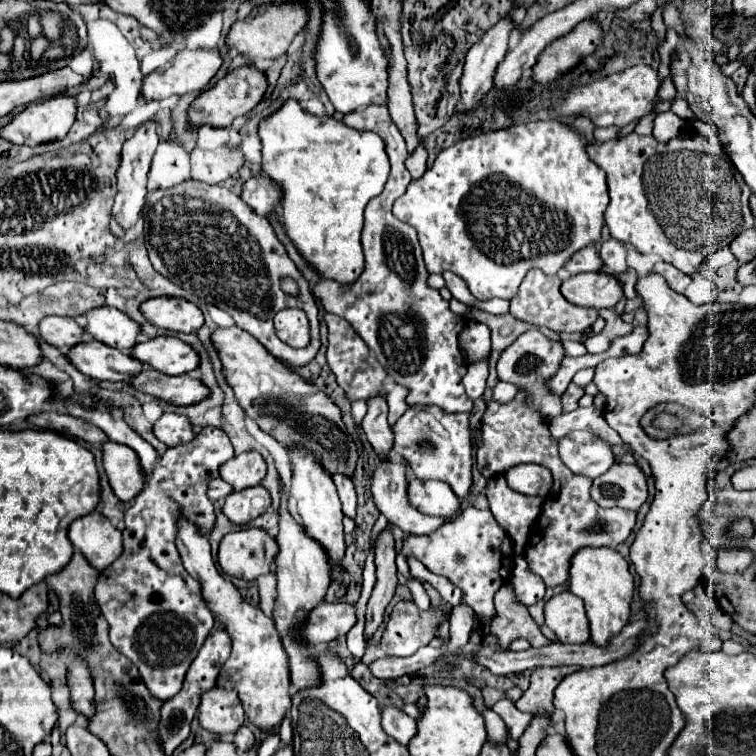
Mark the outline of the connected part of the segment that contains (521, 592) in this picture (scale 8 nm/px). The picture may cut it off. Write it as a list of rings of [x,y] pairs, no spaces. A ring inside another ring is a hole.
[[[517,555],[515,559],[513,573],[511,573],[511,585],[515,589],[515,599],[519,599],[519,603],[525,607],[531,607],[533,603],[541,601],[545,595],[543,579],[529,571],[523,555]]]

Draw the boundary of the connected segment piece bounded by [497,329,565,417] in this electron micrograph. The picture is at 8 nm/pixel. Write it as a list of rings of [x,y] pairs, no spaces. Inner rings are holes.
[[[531,329],[523,335],[519,335],[499,357],[497,361],[497,375],[501,381],[509,381],[513,383],[515,387],[521,387],[521,389],[527,389],[533,393],[535,397],[535,405],[537,409],[543,411],[545,417],[557,417],[563,413],[561,409],[561,399],[555,397],[555,395],[547,395],[547,389],[545,389],[545,377],[551,375],[553,371],[557,371],[557,363],[561,363],[565,351],[561,347],[561,343],[555,343],[555,341],[549,341],[539,329]]]

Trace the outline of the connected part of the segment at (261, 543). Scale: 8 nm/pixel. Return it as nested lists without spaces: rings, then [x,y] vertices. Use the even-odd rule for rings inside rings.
[[[249,527],[227,533],[219,545],[221,569],[245,581],[255,581],[261,575],[271,573],[271,565],[277,555],[277,541],[265,529]]]

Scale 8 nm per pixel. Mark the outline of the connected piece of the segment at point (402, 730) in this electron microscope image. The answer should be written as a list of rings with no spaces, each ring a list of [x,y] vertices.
[[[395,707],[383,709],[381,725],[383,725],[385,733],[391,735],[401,745],[407,745],[413,739],[413,735],[417,735],[415,719],[407,717],[405,713],[401,713],[401,709],[395,709]]]

